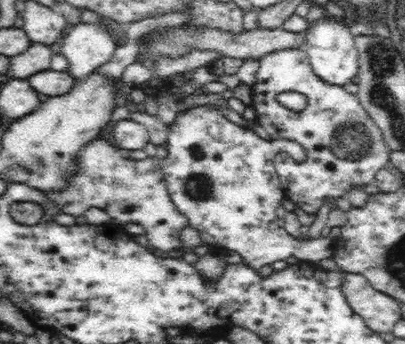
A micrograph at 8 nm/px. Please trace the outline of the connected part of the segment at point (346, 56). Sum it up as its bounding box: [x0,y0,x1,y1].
[303,17,359,87]

